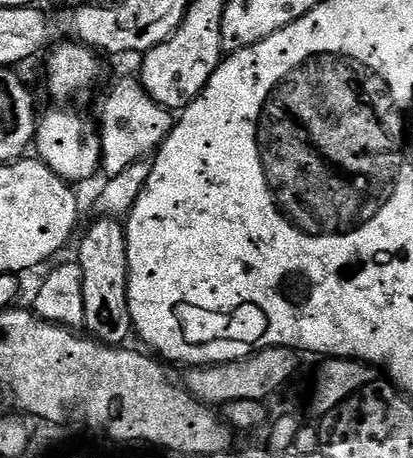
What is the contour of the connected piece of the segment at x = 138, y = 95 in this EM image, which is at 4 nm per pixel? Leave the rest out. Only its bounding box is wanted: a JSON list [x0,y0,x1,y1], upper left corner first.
[98,78,176,177]

